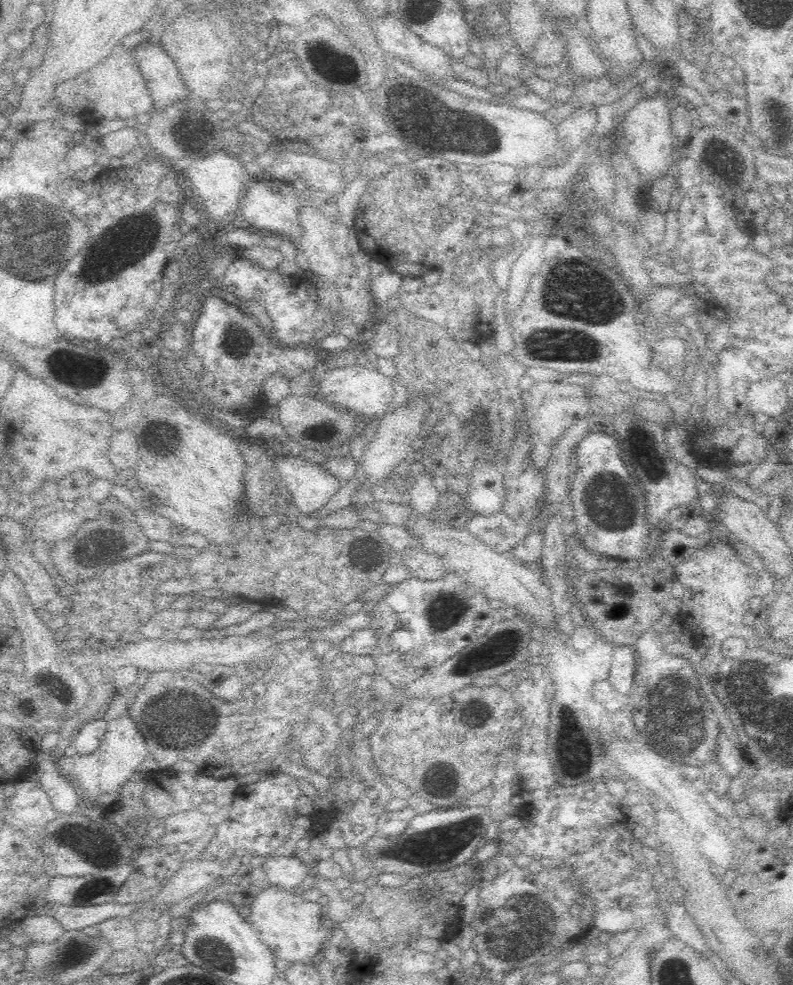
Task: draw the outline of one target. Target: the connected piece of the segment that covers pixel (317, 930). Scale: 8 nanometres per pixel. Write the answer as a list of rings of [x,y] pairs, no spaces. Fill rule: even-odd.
[[[268,887],[253,894],[253,897],[248,920],[252,928],[258,932],[262,944],[268,946],[274,955],[278,966],[316,962],[320,950],[326,944],[328,934],[328,928],[320,918],[324,912],[323,903],[305,901],[296,893],[278,891],[276,887]]]

